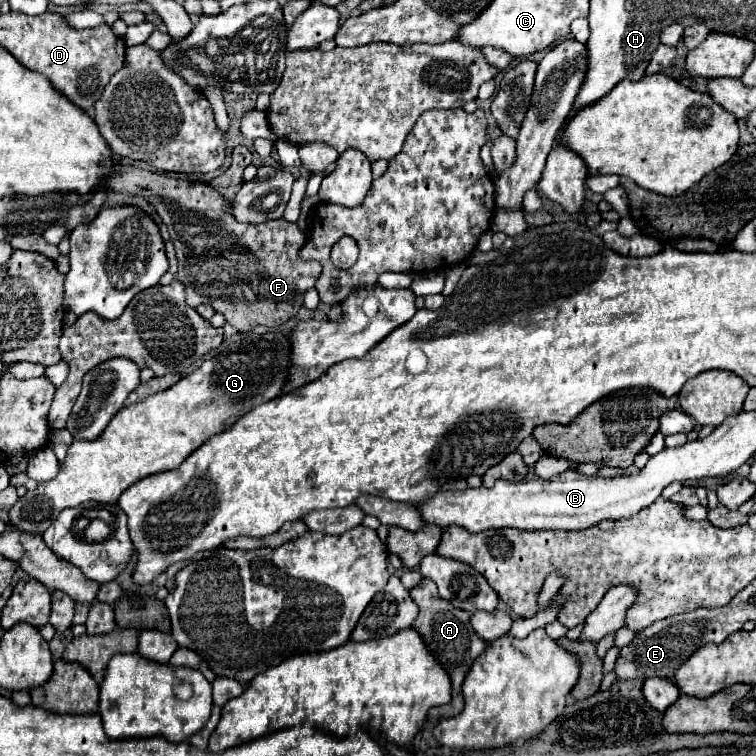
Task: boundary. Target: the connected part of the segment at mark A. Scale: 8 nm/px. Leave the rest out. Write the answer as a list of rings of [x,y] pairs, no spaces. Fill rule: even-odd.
[[[422,579],[412,591],[410,591],[414,603],[420,607],[420,615],[416,617],[414,621],[414,631],[420,633],[424,645],[428,647],[428,651],[434,655],[436,661],[440,661],[442,657],[442,669],[448,673],[450,681],[452,681],[452,691],[454,693],[460,693],[462,689],[462,683],[472,667],[472,663],[476,661],[478,655],[482,655],[488,647],[488,643],[484,639],[480,639],[472,625],[470,625],[470,615],[458,607],[454,607],[450,601],[442,599],[438,595],[438,589],[432,581],[428,579]]]

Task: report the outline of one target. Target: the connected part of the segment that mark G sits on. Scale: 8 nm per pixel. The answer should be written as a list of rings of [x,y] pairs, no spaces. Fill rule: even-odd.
[[[282,331],[248,335],[210,361],[204,361],[200,369],[182,377],[170,389],[130,407],[122,407],[102,437],[94,441],[74,441],[70,445],[66,459],[60,463],[58,477],[40,483],[36,491],[28,491],[20,497],[8,511],[10,523],[20,527],[24,519],[34,523],[54,521],[62,509],[86,501],[114,505],[136,481],[178,469],[208,437],[224,431],[256,405],[284,395],[290,349],[290,339],[282,337]],[[246,403],[252,407],[246,407]]]

